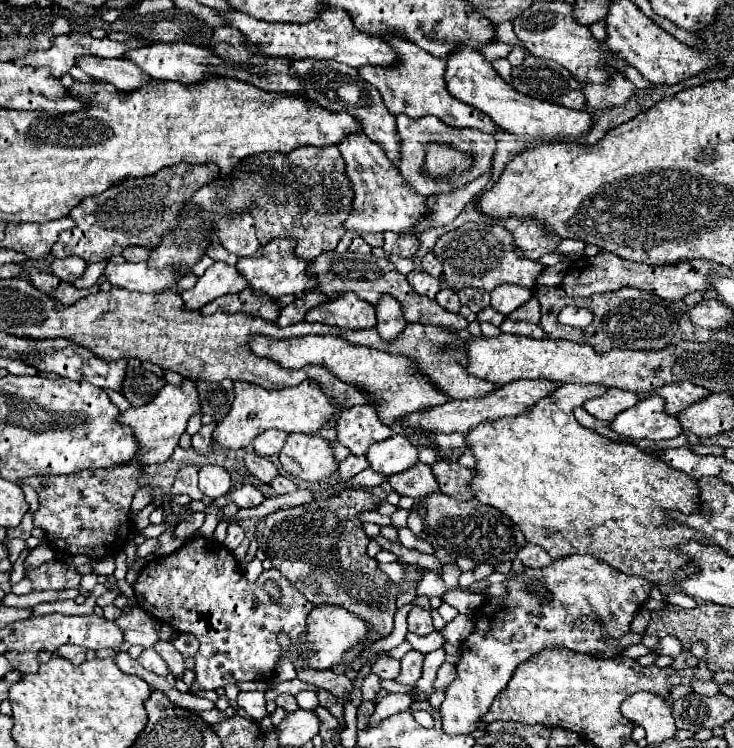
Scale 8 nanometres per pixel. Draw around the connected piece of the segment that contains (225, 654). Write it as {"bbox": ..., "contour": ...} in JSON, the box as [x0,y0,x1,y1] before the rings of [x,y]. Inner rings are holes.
{"bbox":[134,537,314,693],"contour":[[[192,537],[188,543],[184,541],[184,547],[176,553],[146,563],[134,583],[134,595],[146,613],[168,623],[174,631],[188,631],[198,639],[200,649],[194,655],[196,681],[190,685],[190,693],[238,681],[268,683],[280,659],[278,633],[286,631],[292,643],[296,643],[314,607],[302,593],[292,589],[276,569],[264,571],[260,579],[250,585],[234,555],[220,545],[220,541],[206,537]],[[270,579],[284,581],[276,583],[282,593],[278,601],[272,601],[266,593],[266,581]]]}

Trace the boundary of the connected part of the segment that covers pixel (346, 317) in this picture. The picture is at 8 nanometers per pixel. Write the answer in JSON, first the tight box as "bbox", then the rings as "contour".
{"bbox":[306,293,376,331],"contour":[[[344,293],[338,299],[312,309],[306,315],[306,321],[338,327],[342,331],[372,329],[376,327],[376,307],[368,301],[362,301],[354,293]]]}

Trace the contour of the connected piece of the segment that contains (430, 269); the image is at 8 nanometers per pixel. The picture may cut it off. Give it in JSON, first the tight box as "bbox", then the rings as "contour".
{"bbox":[420,253,442,277],"contour":[[[426,253],[420,265],[422,265],[422,269],[424,269],[426,273],[430,273],[432,277],[442,277],[442,263],[434,257],[434,253]]]}

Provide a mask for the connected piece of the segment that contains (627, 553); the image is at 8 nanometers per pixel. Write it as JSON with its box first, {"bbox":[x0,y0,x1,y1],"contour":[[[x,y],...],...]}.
{"bbox":[466,383,712,587],"contour":[[[564,383],[552,397],[538,401],[528,413],[518,417],[502,417],[498,421],[484,421],[474,427],[466,435],[466,445],[472,449],[478,463],[470,489],[476,493],[478,501],[500,509],[524,531],[526,541],[530,543],[518,551],[518,559],[530,569],[542,569],[554,559],[588,553],[626,575],[644,577],[658,587],[672,585],[676,573],[690,561],[690,557],[680,551],[680,545],[686,541],[712,545],[706,535],[678,523],[670,515],[670,511],[680,511],[684,515],[700,511],[698,483],[690,475],[672,469],[658,457],[640,451],[636,445],[616,443],[582,427],[572,411],[582,406],[586,399],[598,397],[604,391],[604,385]]]}

